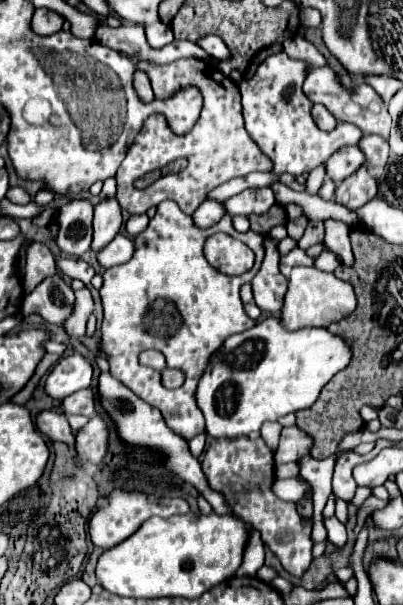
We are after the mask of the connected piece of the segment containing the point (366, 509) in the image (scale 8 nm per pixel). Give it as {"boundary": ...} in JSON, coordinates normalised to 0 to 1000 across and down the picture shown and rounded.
{"boundary":[[[918,818],[908,828],[903,828],[903,835],[898,835],[898,841],[893,841],[893,848],[888,848],[888,864],[903,864],[903,858],[908,858],[908,851],[928,841],[948,841],[958,835],[958,828],[943,828],[943,825],[933,825],[928,818]]]}

